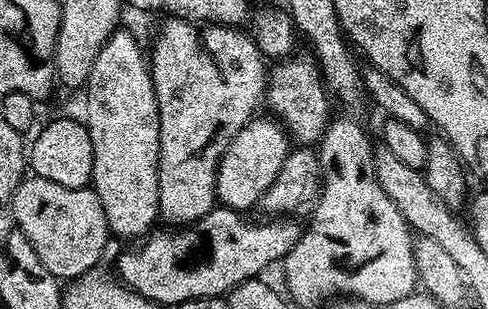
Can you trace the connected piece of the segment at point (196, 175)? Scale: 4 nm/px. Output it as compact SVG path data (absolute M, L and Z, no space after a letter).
M173 16L165 19L167 22L158 30L158 39L154 42L153 50L149 53L150 75L154 81L154 91L156 92L156 104L160 112L160 156L158 157L158 213L161 221L170 228L181 228L191 226L193 222L199 222L208 212L216 209L218 193L216 192L216 176L218 175L218 165L236 132L244 128L251 118L255 117L254 110L259 105L263 105L266 97L266 83L268 81L267 59L260 49L259 43L245 29L236 26L215 26L213 24L195 24L188 22L184 18Z

